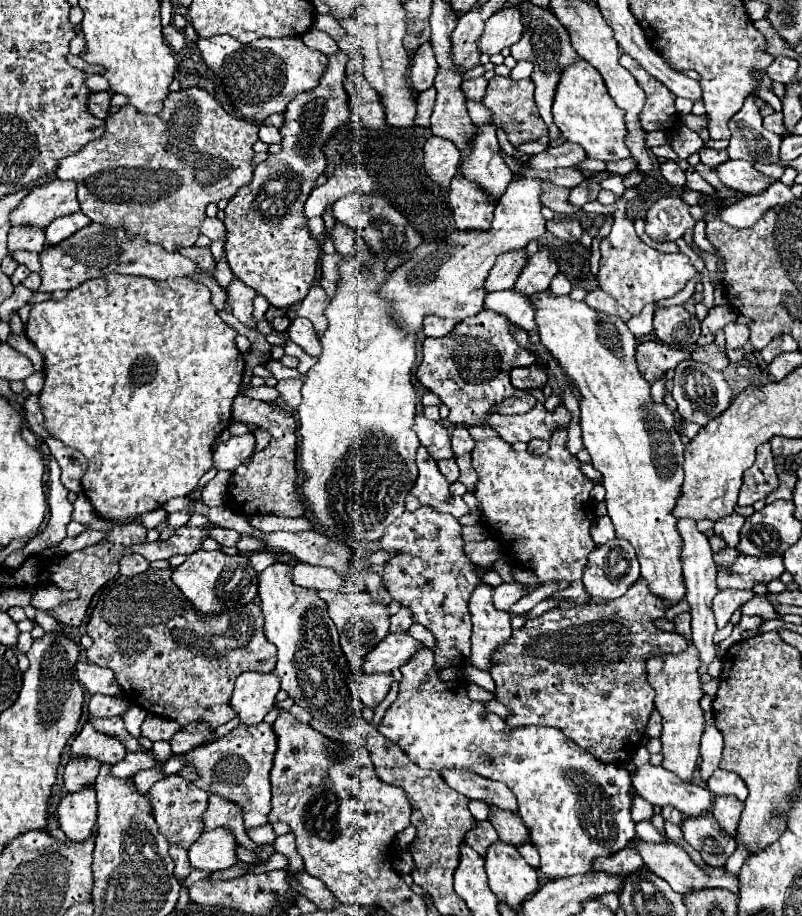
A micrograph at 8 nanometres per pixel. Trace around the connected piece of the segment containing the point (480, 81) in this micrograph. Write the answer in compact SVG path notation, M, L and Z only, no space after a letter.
M474 78L474 80L462 82L462 90L464 90L466 98L468 100L474 100L474 102L482 102L484 100L486 86L488 86L488 82L484 78Z

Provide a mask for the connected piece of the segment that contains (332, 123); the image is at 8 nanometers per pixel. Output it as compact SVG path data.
M342 50L330 56L320 84L310 92L298 94L288 104L284 126L280 128L282 150L278 154L268 154L268 158L256 166L252 182L240 188L224 210L224 224L228 228L224 248L234 276L278 308L288 308L304 300L316 278L322 248L310 234L304 202L314 190L316 178L326 170L322 148L334 132L350 120L350 102L344 90L346 60L348 56Z

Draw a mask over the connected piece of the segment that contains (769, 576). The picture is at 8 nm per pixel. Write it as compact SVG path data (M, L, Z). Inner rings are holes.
M740 554L734 568L720 570L718 568L718 588L738 588L738 590L752 590L760 582L770 582L780 578L784 572L782 558L754 558Z

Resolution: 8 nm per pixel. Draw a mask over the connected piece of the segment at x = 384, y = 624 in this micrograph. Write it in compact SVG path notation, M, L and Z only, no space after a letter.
M322 590L322 600L328 604L328 614L338 626L340 632L340 646L344 654L350 660L350 666L354 672L362 672L362 664L368 656L368 652L388 634L390 626L390 612L384 604L370 604L370 596L366 594L344 594L344 592L330 592Z

